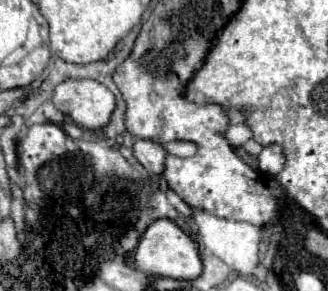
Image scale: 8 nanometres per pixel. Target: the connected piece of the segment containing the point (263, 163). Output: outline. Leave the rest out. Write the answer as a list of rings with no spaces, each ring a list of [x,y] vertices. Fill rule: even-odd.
[[[272,144],[272,146],[266,146],[262,150],[262,154],[258,156],[258,162],[260,162],[260,170],[264,174],[272,174],[276,176],[282,168],[284,168],[284,154],[280,150],[280,146]]]

